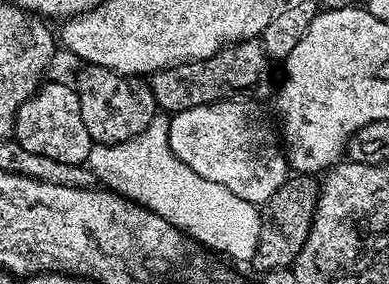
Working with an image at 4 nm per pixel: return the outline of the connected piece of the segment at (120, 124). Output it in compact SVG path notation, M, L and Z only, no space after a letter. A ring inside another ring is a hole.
M85 65L82 70L75 80L79 95L79 115L83 115L83 127L87 127L87 135L91 135L96 144L123 143L142 133L154 117L158 116L155 95L148 80L137 75L116 73L98 65Z

